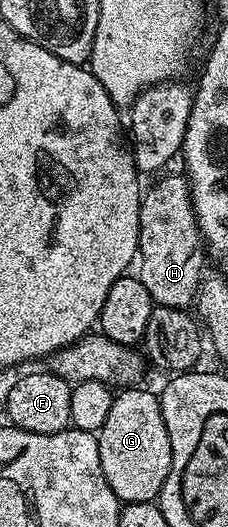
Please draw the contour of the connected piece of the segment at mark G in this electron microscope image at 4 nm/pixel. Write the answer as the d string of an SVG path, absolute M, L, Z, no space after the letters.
M129 386L117 391L112 397L110 414L106 414L106 422L96 436L98 442L98 458L102 462L102 474L114 490L114 494L124 504L152 502L157 499L166 482L166 474L170 474L170 434L166 434L166 422L162 418L160 397L154 391L147 392L144 386Z

